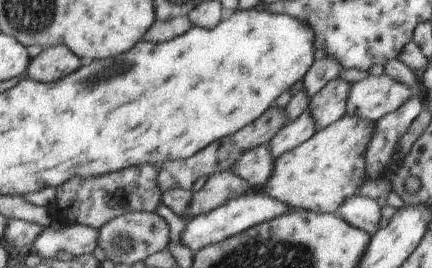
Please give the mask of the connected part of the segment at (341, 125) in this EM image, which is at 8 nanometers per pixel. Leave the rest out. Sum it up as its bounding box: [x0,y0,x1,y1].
[262,114,377,214]

